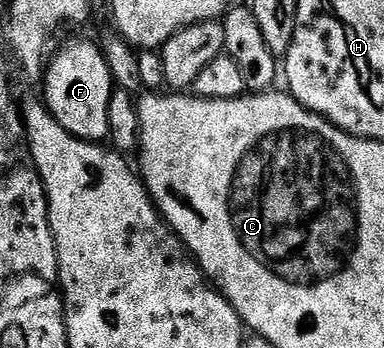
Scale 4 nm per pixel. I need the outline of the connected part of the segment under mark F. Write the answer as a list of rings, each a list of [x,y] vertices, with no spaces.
[[[87,40],[69,41],[64,52],[59,50],[52,55],[45,68],[46,76],[47,81],[44,82],[43,88],[47,91],[45,103],[51,112],[51,116],[57,118],[57,122],[61,122],[61,126],[65,126],[65,130],[69,130],[69,134],[73,134],[77,138],[92,142],[106,141],[109,136],[110,98],[117,85],[111,79],[111,71],[106,58],[103,56],[102,47],[98,43],[90,44]]]

